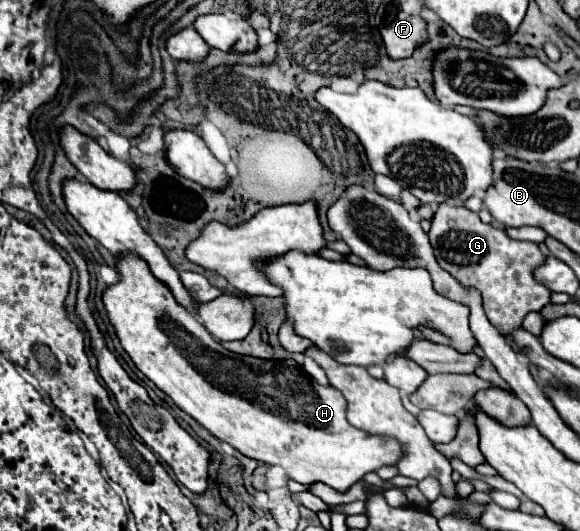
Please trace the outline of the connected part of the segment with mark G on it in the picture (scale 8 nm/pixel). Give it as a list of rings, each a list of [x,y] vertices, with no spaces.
[[[441,203],[431,221],[429,241],[435,249],[437,263],[463,287],[473,287],[481,293],[485,315],[501,335],[513,333],[521,327],[527,313],[539,313],[551,303],[551,291],[533,277],[535,269],[545,263],[545,255],[539,245],[507,237],[503,229],[485,225],[479,215],[467,207],[451,207]]]

